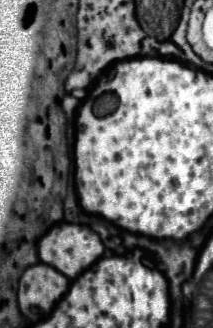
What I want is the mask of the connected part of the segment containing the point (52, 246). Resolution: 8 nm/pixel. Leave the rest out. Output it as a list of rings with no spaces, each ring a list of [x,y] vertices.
[[[59,222],[39,242],[41,262],[57,268],[67,278],[77,278],[103,256],[101,238],[87,226]]]

